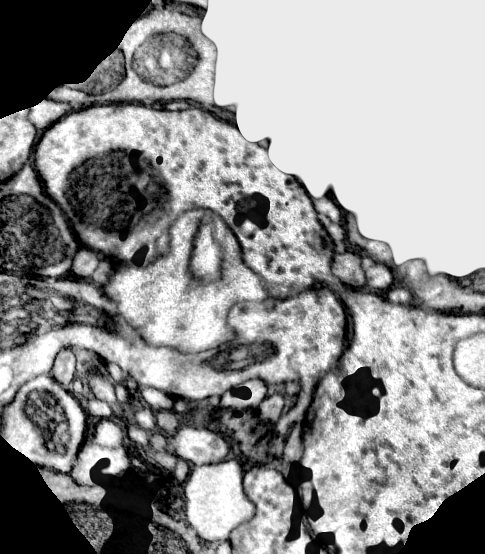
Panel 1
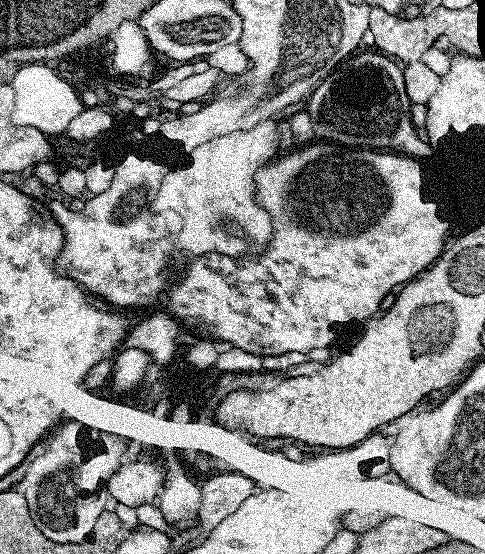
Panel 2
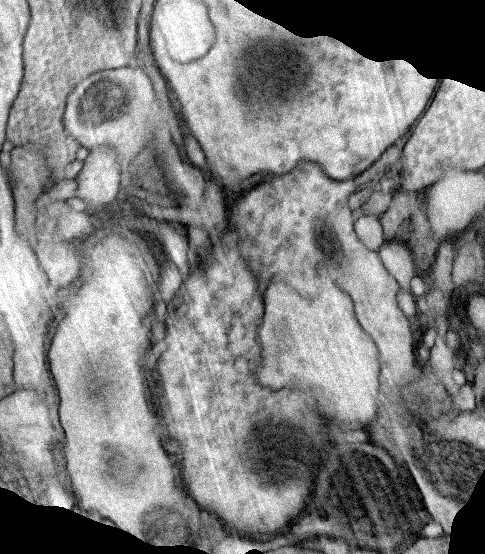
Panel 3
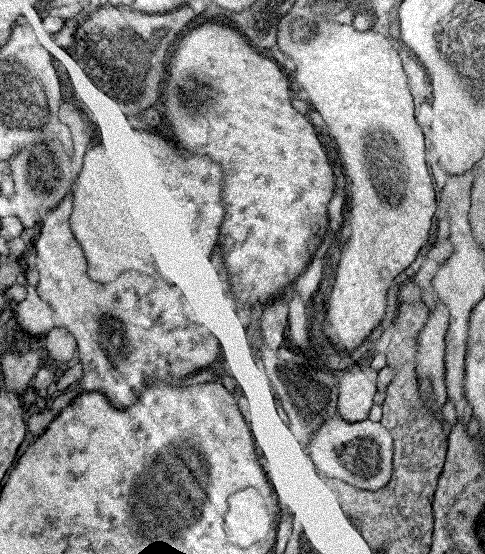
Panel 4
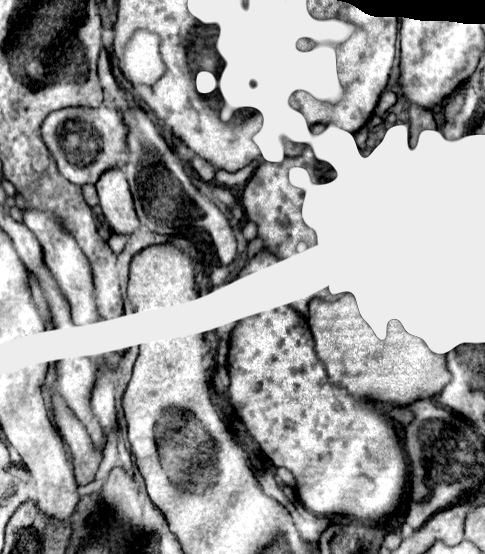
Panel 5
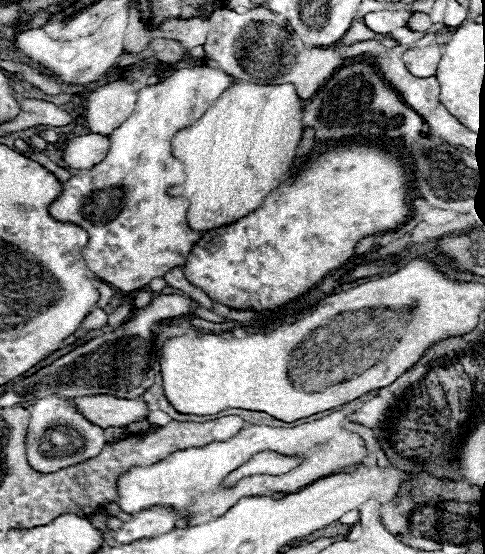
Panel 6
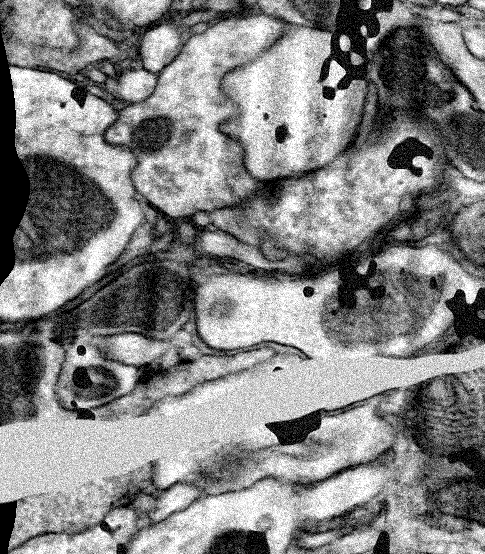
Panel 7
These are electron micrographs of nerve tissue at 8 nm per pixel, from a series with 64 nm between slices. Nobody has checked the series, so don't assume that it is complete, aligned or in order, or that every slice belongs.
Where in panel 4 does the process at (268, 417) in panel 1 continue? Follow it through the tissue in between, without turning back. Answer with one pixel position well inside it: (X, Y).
(46, 375)

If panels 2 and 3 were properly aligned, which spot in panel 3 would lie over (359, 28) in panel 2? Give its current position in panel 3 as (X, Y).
(445, 520)

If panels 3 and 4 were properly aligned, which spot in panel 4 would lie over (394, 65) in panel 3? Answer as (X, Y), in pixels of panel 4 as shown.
(42, 523)

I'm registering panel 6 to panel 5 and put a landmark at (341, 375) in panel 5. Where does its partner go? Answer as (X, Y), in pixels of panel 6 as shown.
(257, 195)

